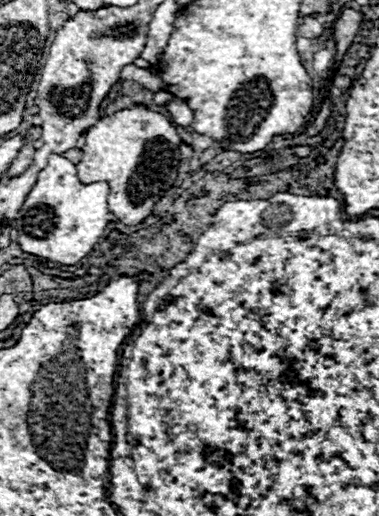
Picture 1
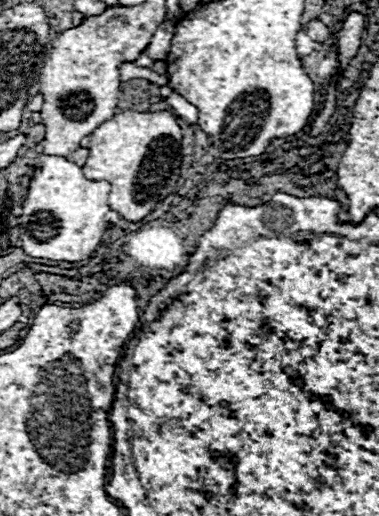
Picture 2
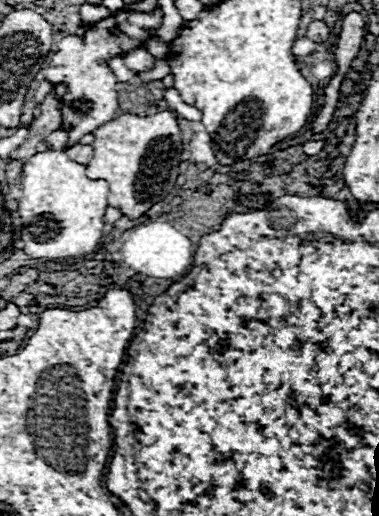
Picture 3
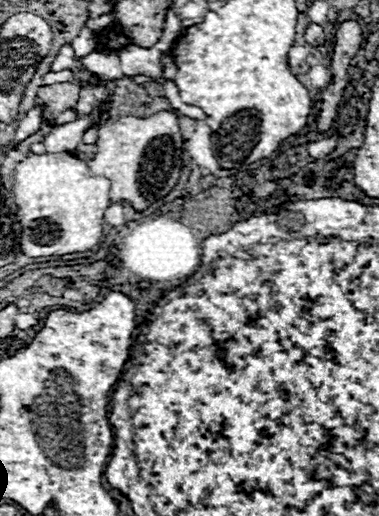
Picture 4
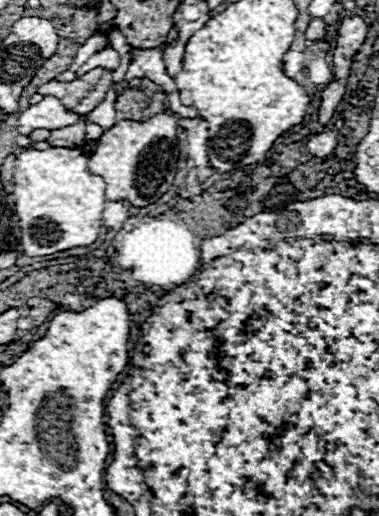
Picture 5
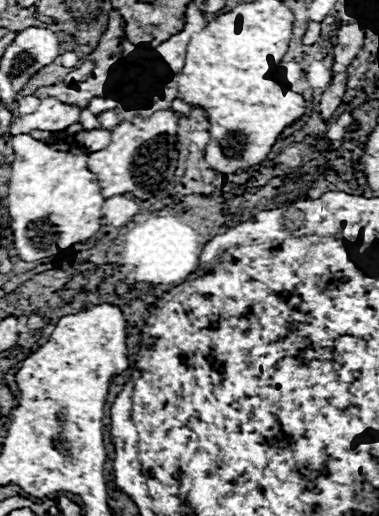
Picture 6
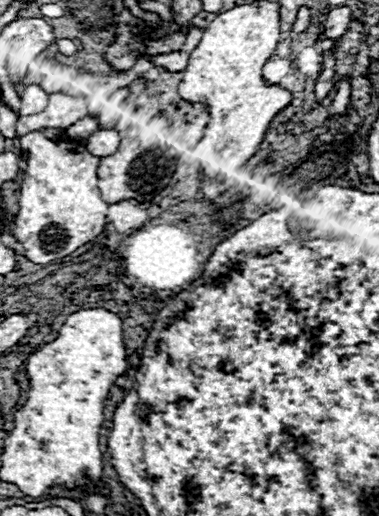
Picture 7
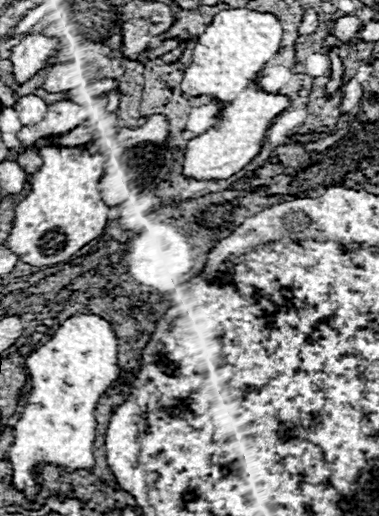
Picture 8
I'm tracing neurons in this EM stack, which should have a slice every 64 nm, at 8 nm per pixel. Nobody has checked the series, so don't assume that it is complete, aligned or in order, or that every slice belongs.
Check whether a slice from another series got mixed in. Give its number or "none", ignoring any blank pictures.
none

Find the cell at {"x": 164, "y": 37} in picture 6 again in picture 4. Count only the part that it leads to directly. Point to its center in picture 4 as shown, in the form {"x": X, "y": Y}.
{"x": 143, "y": 18}

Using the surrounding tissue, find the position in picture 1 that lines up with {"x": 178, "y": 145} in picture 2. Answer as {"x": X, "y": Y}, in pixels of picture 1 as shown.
{"x": 174, "y": 147}

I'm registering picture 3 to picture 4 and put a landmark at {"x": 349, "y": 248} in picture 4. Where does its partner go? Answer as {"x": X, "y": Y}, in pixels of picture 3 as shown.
{"x": 342, "y": 248}

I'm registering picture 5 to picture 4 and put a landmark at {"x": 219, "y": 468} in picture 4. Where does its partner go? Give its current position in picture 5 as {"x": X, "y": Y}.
{"x": 220, "y": 470}

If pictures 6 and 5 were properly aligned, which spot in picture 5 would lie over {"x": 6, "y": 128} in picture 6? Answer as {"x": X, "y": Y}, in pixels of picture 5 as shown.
{"x": 9, "y": 126}

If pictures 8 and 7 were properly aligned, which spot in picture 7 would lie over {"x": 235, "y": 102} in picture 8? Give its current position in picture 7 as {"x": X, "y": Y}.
{"x": 233, "y": 104}

